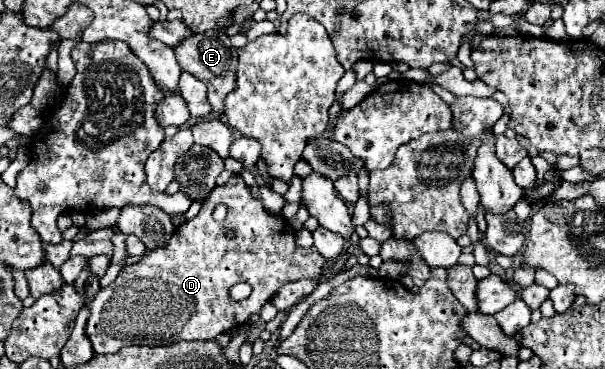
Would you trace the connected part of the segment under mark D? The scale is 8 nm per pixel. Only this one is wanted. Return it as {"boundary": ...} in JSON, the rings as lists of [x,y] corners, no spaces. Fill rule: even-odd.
{"boundary":[[[232,175],[226,185],[216,187],[212,195],[208,195],[202,211],[194,219],[180,225],[164,247],[150,251],[134,265],[126,265],[114,283],[100,289],[92,297],[88,303],[90,317],[86,323],[86,333],[94,353],[114,353],[126,345],[170,345],[182,339],[216,339],[220,333],[228,333],[244,325],[250,315],[258,313],[284,283],[298,281],[302,277],[320,277],[324,263],[326,261],[316,247],[298,247],[294,243],[294,229],[290,229],[286,219],[268,213],[262,201],[250,195],[244,179],[240,175]],[[216,205],[228,207],[224,223],[212,219]],[[226,227],[236,231],[234,239],[224,235]],[[236,283],[248,283],[252,287],[252,295],[242,301],[230,299],[230,287]]]}

